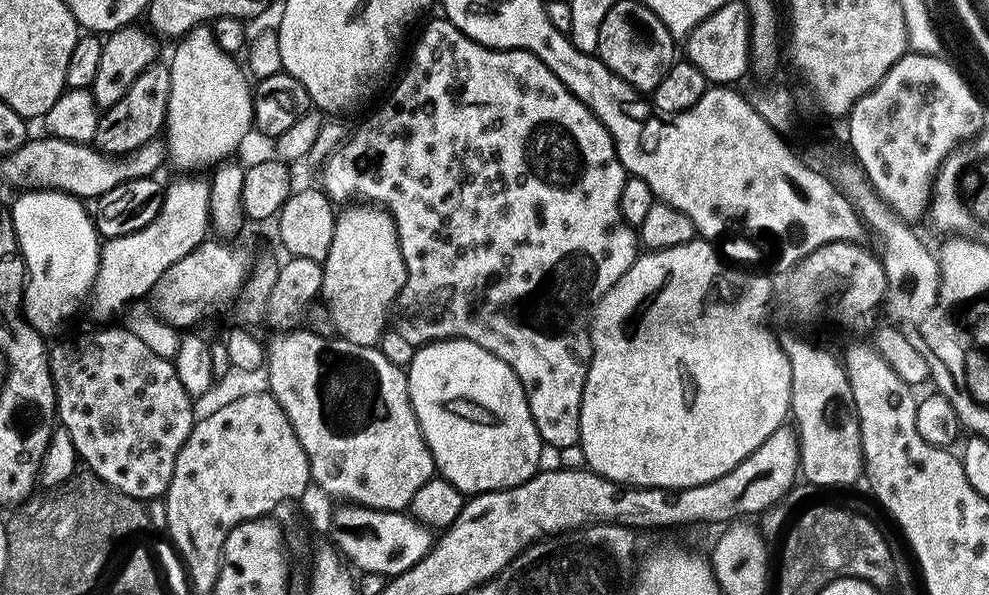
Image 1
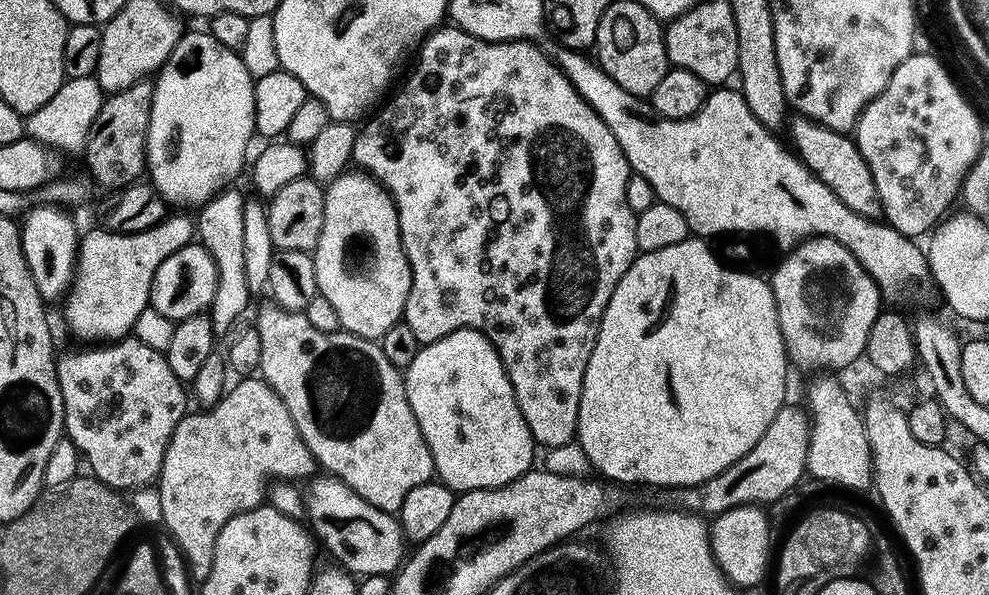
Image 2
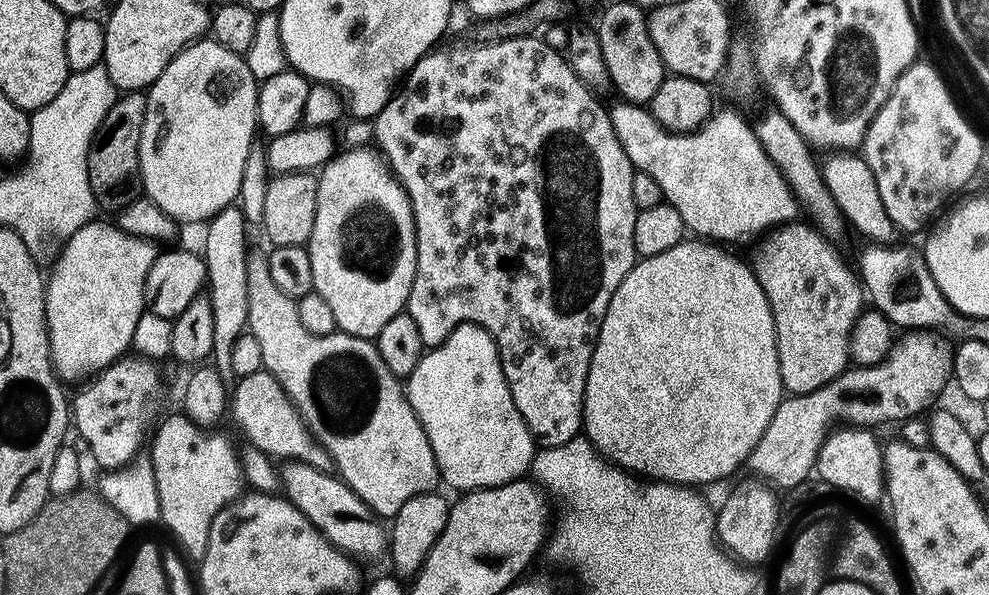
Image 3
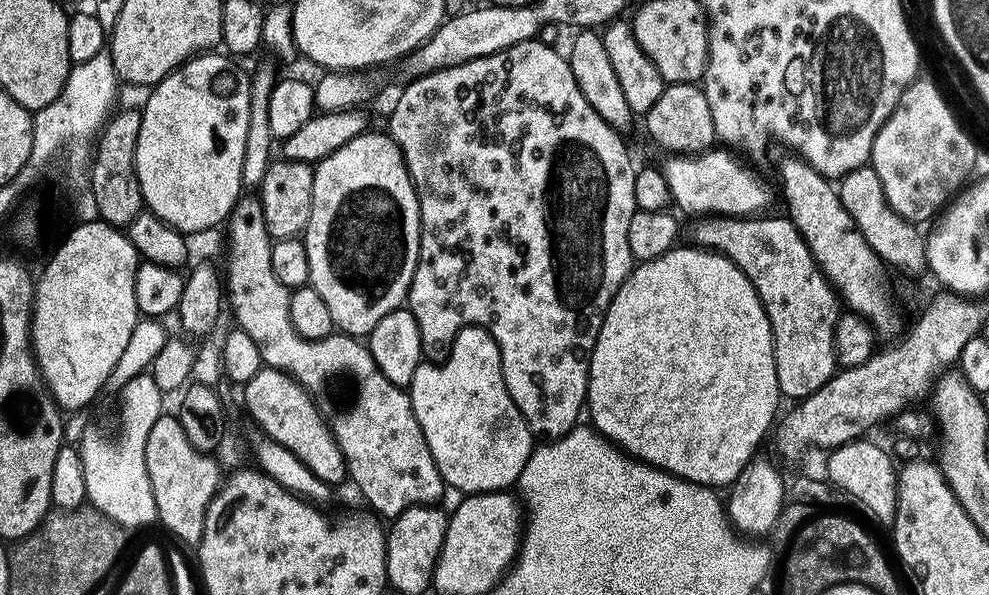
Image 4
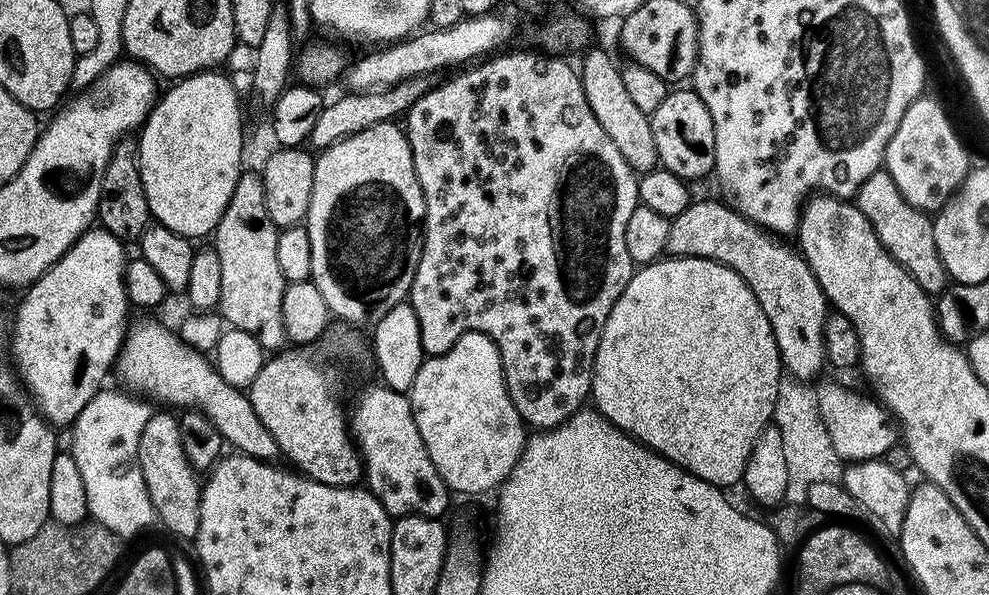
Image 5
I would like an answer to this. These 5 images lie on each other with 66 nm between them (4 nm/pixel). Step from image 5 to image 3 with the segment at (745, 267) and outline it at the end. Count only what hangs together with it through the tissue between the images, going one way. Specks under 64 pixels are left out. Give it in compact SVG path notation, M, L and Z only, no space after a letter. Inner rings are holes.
M789 222L765 235L750 259L774 318L783 386L795 396L813 393L847 369L849 336L866 304L866 293L853 265L848 265L836 253L835 243L811 223L800 223Z

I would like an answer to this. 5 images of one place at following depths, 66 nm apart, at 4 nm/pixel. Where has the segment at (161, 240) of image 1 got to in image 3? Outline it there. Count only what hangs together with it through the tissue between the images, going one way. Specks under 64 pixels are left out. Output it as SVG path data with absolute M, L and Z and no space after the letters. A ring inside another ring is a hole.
M97 218L90 221L63 241L50 268L52 276L50 272L46 280L46 322L52 366L56 369L56 375L64 382L83 381L123 357L132 348L135 326L146 311L146 274L150 274L150 266L157 258L157 245L151 240L128 236L121 228L117 228L115 223L103 224L102 220Z

